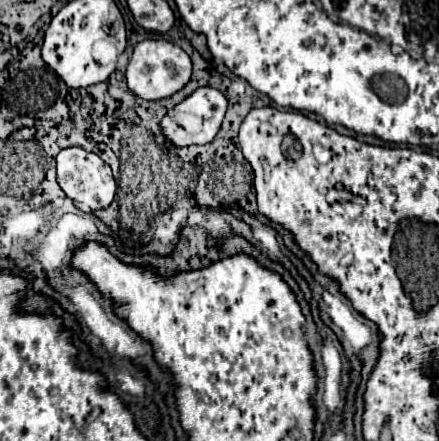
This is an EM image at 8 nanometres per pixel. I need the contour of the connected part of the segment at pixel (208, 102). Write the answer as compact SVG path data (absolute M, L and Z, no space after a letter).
M199 87L181 103L177 103L167 115L163 115L159 125L163 137L169 143L173 143L175 147L189 147L189 145L211 143L221 127L223 117L225 117L225 95L213 87Z

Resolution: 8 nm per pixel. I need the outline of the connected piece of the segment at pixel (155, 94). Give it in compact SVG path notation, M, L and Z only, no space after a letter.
M145 39L135 45L131 61L125 71L129 89L143 99L165 99L183 89L191 79L191 59L189 55L165 39Z

